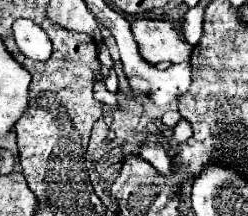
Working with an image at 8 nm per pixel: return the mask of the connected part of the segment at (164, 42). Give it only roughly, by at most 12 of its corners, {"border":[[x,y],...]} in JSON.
{"border":[[133,20],[145,62],[187,62],[189,46],[171,22]]}

